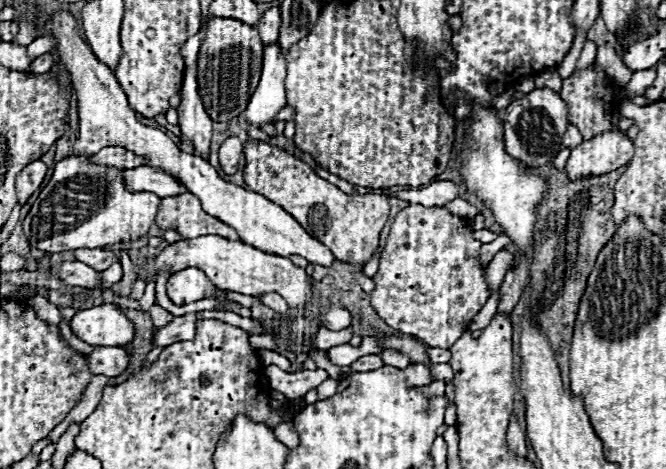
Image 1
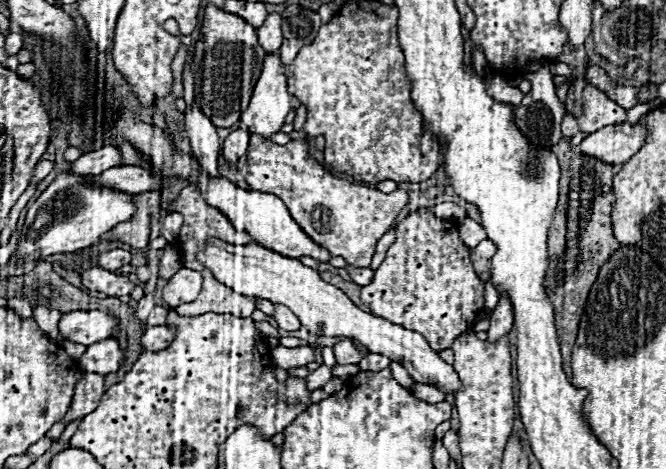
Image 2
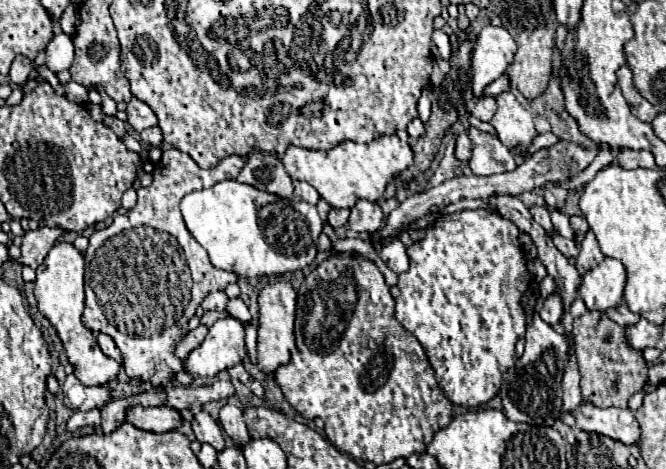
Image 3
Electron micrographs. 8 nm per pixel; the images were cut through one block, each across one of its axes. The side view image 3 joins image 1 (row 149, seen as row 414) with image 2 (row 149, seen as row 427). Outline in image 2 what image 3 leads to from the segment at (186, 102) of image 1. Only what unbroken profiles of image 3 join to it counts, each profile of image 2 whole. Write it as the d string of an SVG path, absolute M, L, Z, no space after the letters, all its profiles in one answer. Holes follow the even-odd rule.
M192 104L186 108L184 128L192 146L192 154L200 160L200 164L210 176L218 176L216 160L220 152L220 142L216 136L216 126L210 122L208 116L204 116L198 104Z

